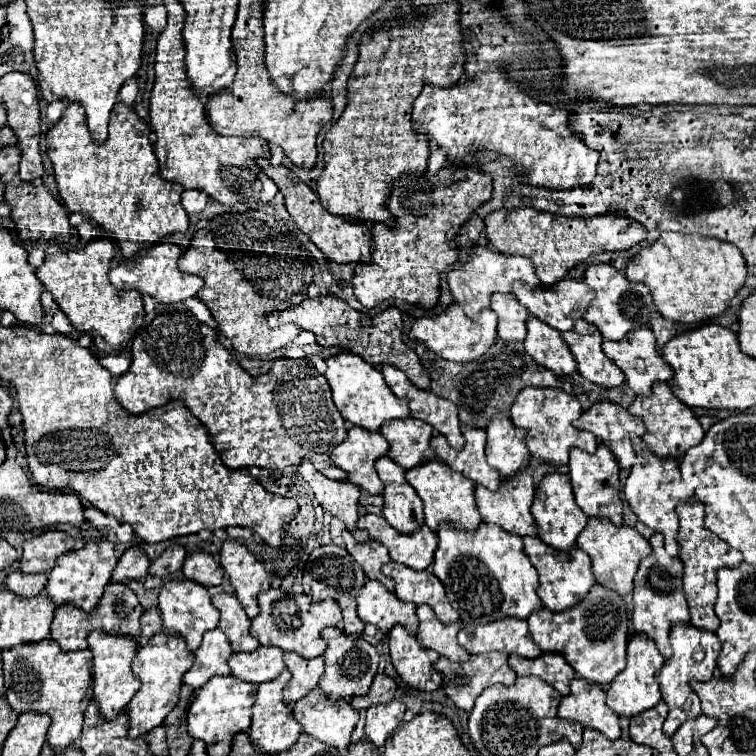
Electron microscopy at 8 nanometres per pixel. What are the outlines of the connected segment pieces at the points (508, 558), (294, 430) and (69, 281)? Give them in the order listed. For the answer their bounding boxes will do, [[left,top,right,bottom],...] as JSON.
[[433,523,543,625],[115,313,347,481],[37,239,143,353]]

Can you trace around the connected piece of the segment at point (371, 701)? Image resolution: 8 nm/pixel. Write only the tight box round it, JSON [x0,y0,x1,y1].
[351,673,397,711]

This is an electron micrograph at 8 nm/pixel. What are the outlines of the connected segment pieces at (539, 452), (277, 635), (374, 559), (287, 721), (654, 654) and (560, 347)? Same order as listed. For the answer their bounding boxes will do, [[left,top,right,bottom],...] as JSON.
[[511,387,597,465],[251,589,341,659],[343,529,395,591],[249,671,301,755],[607,635,665,717],[523,315,575,375]]

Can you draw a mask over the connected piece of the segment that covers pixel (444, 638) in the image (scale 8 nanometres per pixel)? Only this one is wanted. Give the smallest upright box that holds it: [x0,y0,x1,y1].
[417,605,469,661]

